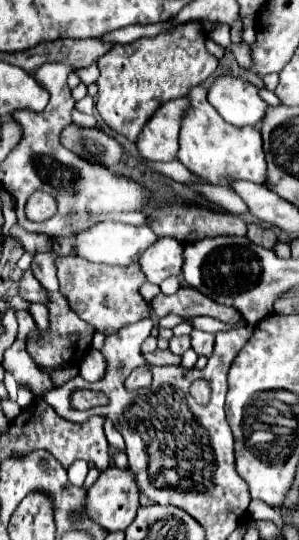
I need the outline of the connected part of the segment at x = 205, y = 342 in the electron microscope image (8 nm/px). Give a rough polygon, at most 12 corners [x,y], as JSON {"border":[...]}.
{"border":[[192,330],[192,348],[198,356],[210,358],[214,334]]}

